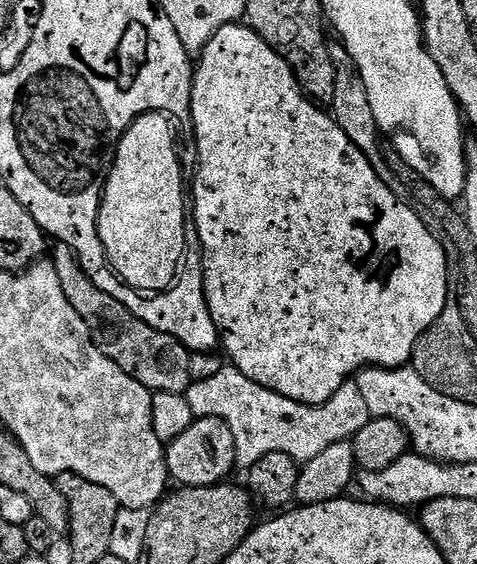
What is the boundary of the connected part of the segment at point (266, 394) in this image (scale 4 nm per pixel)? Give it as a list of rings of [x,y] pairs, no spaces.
[[[231,365],[205,379],[197,378],[186,394],[197,417],[218,417],[230,425],[236,442],[236,465],[240,469],[253,467],[266,453],[286,453],[303,465],[330,449],[330,445],[351,440],[373,418],[355,381],[344,383],[330,401],[311,407],[250,381],[246,373]]]

